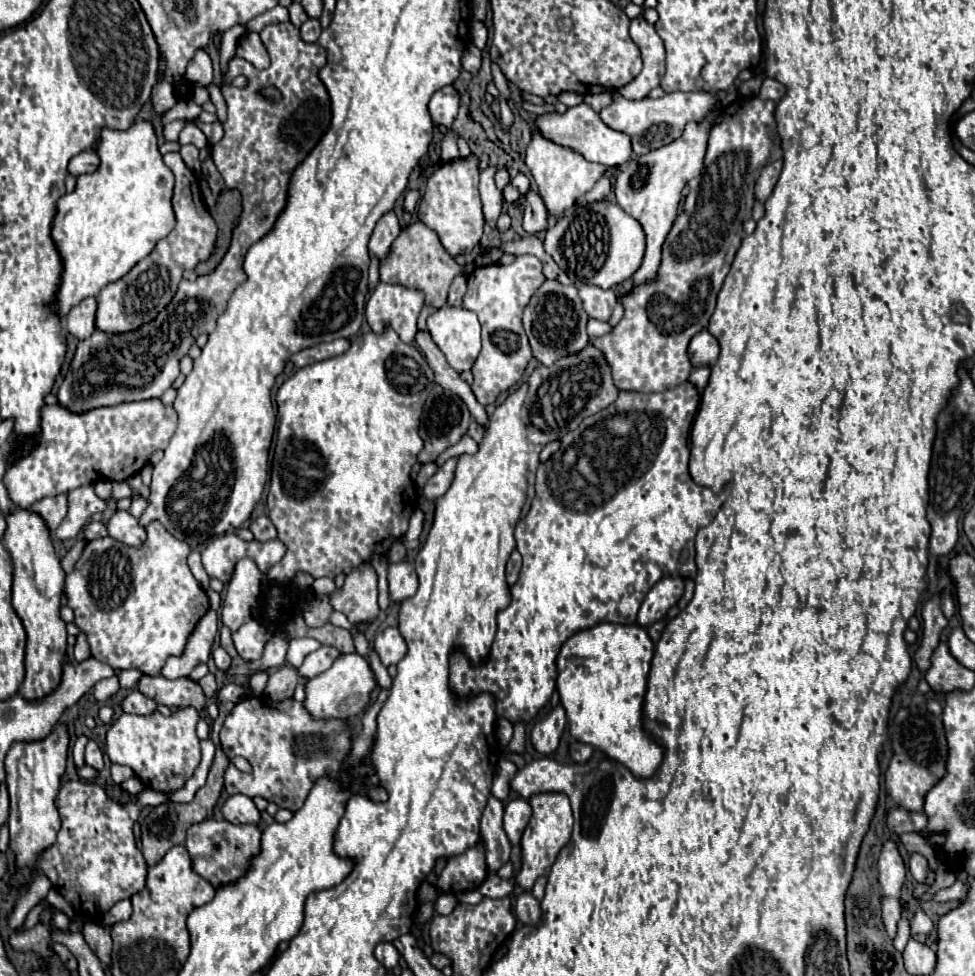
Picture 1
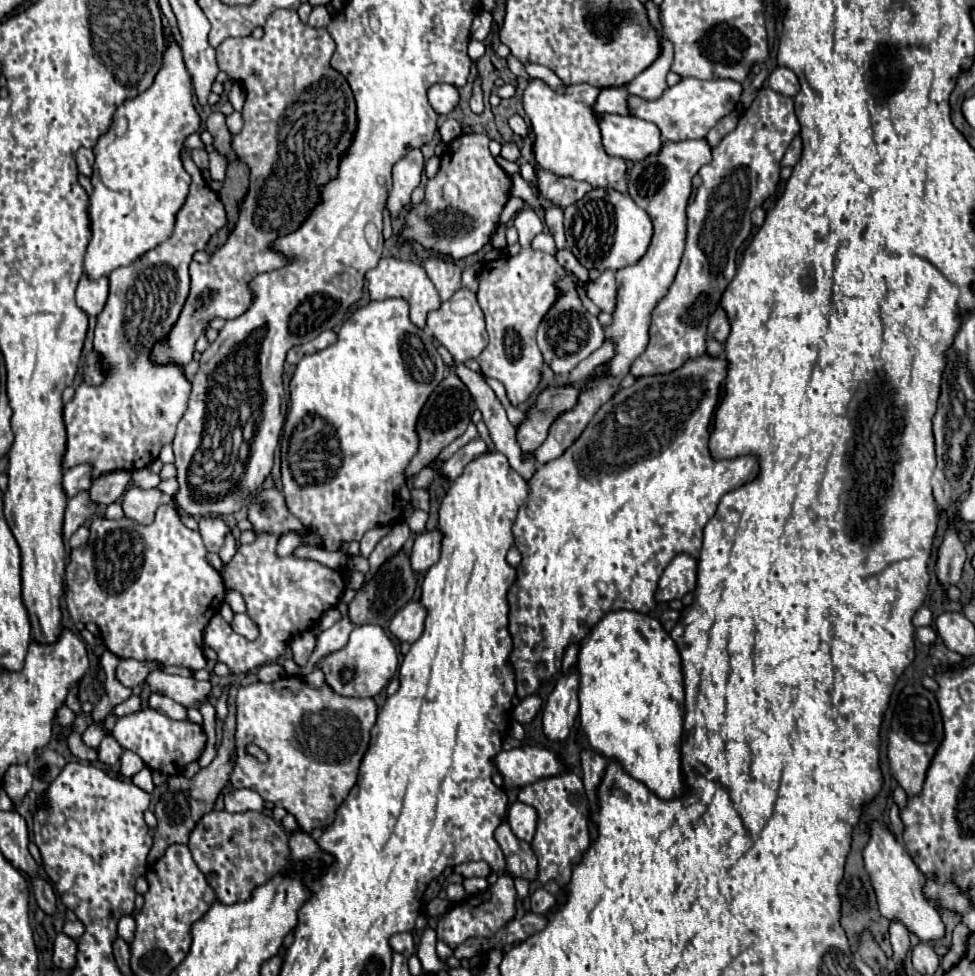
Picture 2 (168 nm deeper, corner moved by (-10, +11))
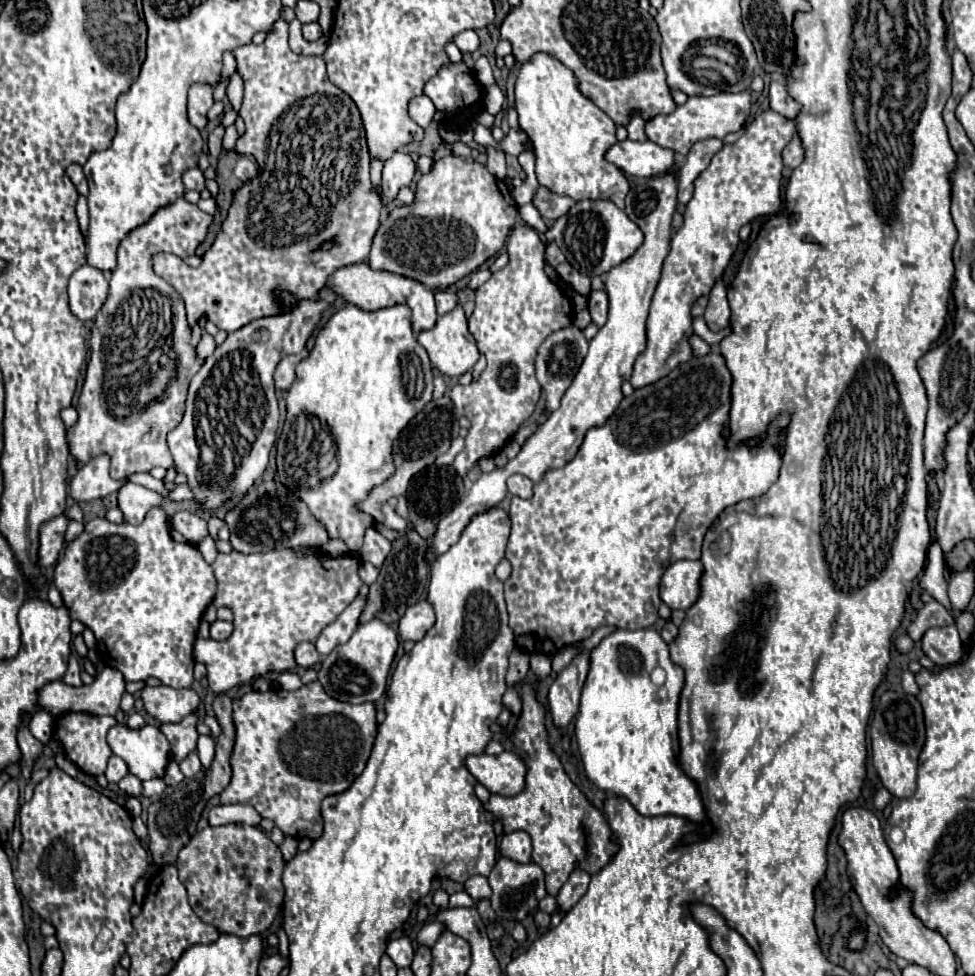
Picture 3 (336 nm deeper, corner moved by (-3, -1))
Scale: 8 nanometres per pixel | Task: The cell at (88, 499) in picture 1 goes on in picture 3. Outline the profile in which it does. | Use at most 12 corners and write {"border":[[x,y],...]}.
{"border":[[65,514],[43,524],[39,564],[57,562],[65,546],[69,518]]}

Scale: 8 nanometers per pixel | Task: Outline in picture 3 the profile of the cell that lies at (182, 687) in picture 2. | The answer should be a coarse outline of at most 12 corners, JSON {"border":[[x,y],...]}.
{"border":[[145,686],[145,710],[157,722],[179,722],[199,708],[191,688]]}

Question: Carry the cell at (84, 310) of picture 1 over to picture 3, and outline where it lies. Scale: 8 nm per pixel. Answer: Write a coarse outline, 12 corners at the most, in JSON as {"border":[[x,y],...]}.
{"border":[[81,266],[69,280],[69,306],[93,320],[107,300],[103,272]]}

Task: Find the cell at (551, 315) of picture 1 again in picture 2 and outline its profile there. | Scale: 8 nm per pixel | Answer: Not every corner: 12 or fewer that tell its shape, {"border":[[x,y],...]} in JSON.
{"border":[[576,280],[538,328],[538,348],[566,376],[602,346],[604,328],[582,306]]}

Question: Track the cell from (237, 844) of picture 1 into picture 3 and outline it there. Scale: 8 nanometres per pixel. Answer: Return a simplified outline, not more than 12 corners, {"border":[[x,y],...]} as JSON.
{"border":[[257,826],[199,830],[177,858],[193,912],[267,930],[285,860]]}

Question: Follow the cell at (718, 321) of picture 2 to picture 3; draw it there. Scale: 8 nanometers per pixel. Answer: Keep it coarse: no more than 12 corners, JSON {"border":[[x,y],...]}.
{"border":[[715,284],[705,310],[705,322],[713,332],[729,324],[727,292]]}

